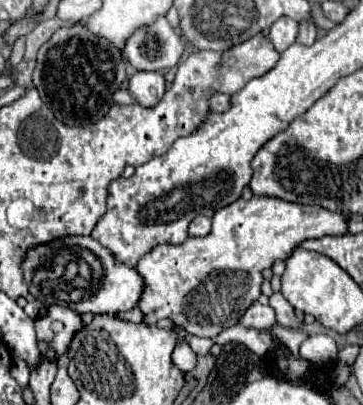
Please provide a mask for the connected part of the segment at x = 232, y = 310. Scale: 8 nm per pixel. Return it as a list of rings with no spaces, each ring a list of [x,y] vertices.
[[[253,197],[251,201],[237,199],[235,203],[219,209],[213,215],[213,231],[205,237],[189,237],[183,245],[159,245],[147,253],[135,269],[145,279],[145,291],[139,301],[139,309],[145,313],[145,323],[153,325],[157,319],[171,319],[185,327],[191,335],[217,337],[223,329],[237,325],[245,309],[261,295],[263,269],[273,267],[275,261],[285,261],[287,255],[305,239],[321,239],[325,235],[347,235],[347,219],[343,213],[327,211],[319,205],[287,203],[275,197]]]

